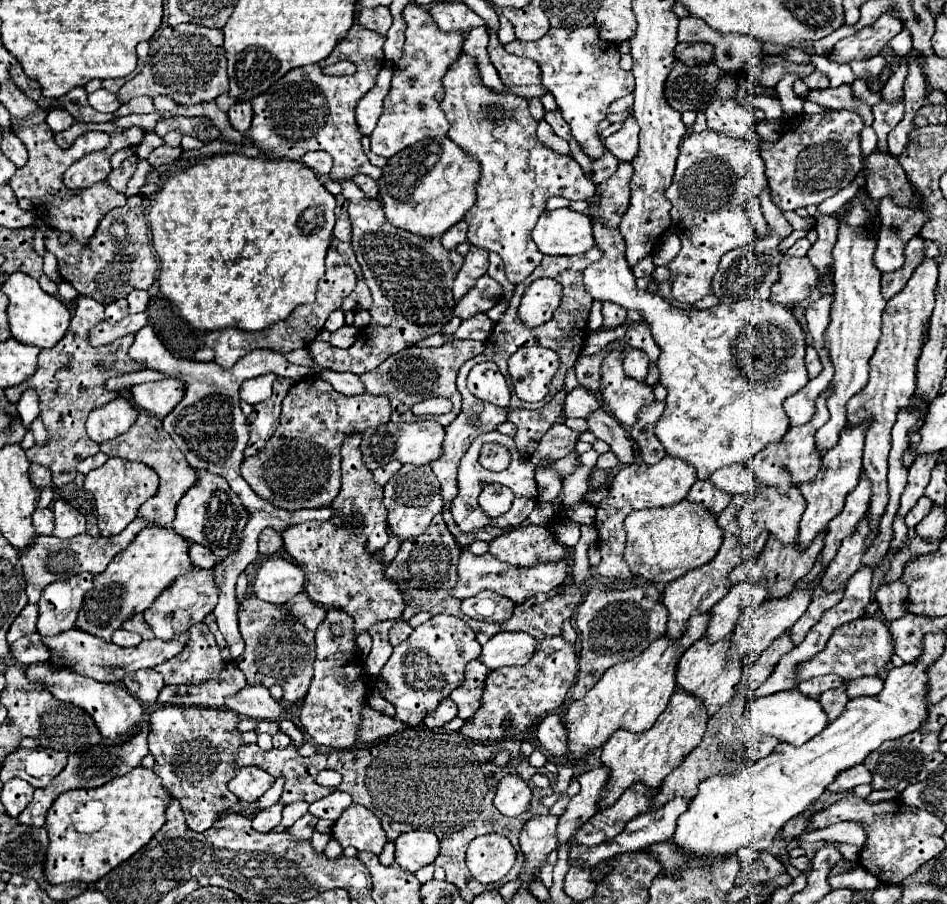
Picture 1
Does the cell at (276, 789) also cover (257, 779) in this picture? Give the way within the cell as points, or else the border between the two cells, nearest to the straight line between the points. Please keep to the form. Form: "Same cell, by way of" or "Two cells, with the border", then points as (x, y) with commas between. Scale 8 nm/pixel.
Two cells, with the border (255, 804), (269, 791), (269, 786), (272, 786), (275, 783), (275, 778)

